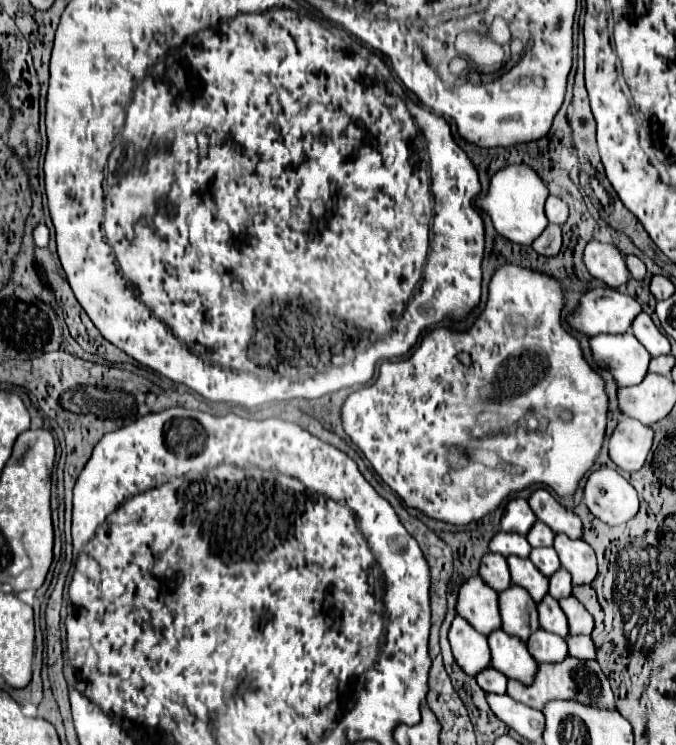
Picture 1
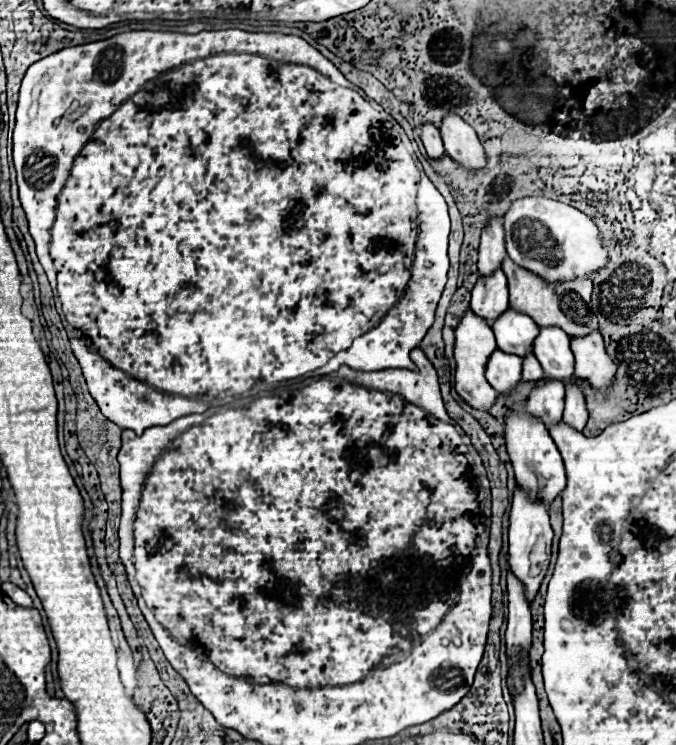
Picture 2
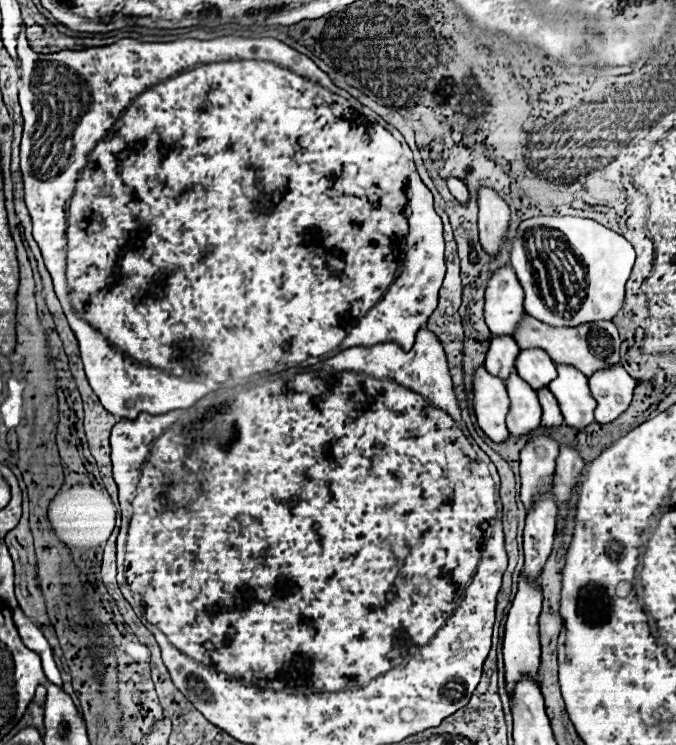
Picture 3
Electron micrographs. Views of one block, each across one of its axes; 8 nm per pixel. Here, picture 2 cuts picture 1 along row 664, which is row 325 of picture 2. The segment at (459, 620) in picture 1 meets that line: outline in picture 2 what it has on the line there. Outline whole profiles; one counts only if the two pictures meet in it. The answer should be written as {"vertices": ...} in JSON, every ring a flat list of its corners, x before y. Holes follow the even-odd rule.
{"vertices":[[468,310,456,328,456,346,454,346,454,358,456,358,456,392,462,396,462,400,476,408,476,410,490,410,496,402,496,390,486,382,484,370,486,370,486,358,496,350,496,338,490,326,476,316,472,310]]}

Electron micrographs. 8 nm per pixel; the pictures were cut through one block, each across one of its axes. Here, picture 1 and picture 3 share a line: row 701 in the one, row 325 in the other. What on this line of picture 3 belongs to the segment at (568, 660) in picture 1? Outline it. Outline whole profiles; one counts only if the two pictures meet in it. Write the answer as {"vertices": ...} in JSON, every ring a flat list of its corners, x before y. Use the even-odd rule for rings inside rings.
{"vertices":[[524,314,520,324,516,326,514,338,520,348,538,346,538,348,546,350,550,354,550,358,554,358,554,362,578,366,578,370,582,370,582,374,586,374,586,376,594,374,594,370,600,370,602,366,612,366,614,362,620,362,618,330,608,320,588,322,588,324,580,324,580,326,570,326,570,328,566,328,566,326,556,328,556,326,548,326,540,320]]}

